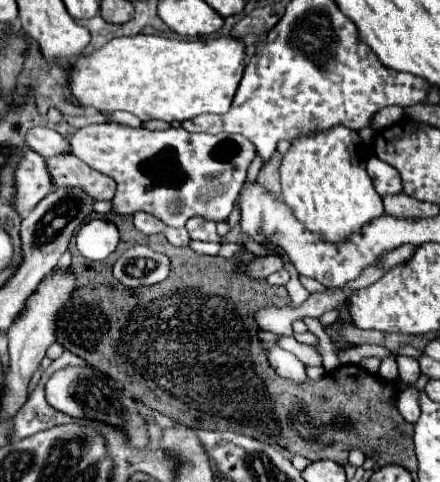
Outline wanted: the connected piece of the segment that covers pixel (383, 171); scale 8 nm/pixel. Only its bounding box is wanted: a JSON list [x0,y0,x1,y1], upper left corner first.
[366,157,402,197]

